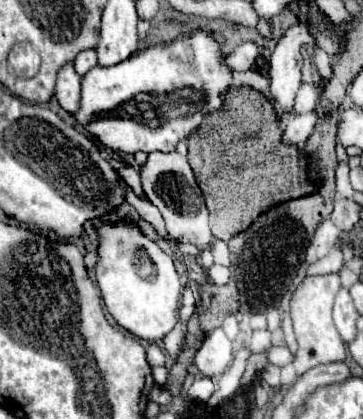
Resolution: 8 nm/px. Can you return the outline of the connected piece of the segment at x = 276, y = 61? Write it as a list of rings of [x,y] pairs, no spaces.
[[[294,25],[278,41],[270,57],[270,93],[278,115],[280,111],[282,113],[294,111],[294,99],[302,81],[300,47],[304,43],[314,45],[314,37],[308,25]]]

